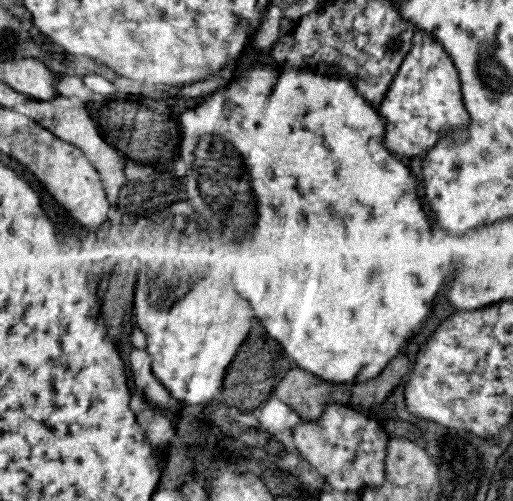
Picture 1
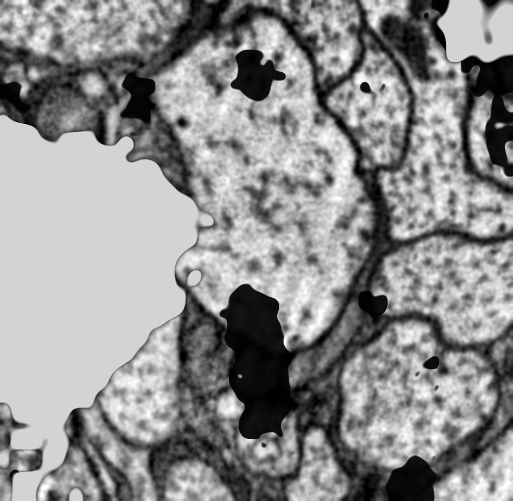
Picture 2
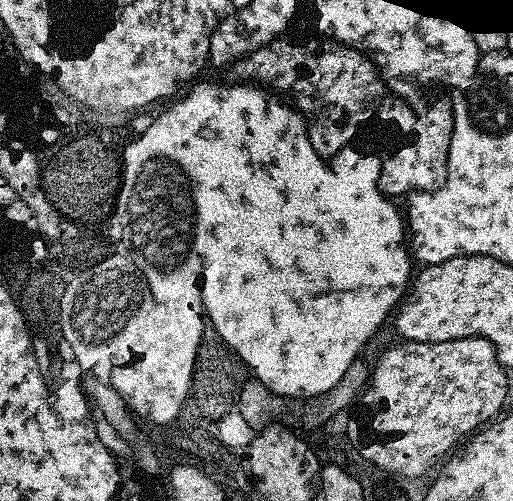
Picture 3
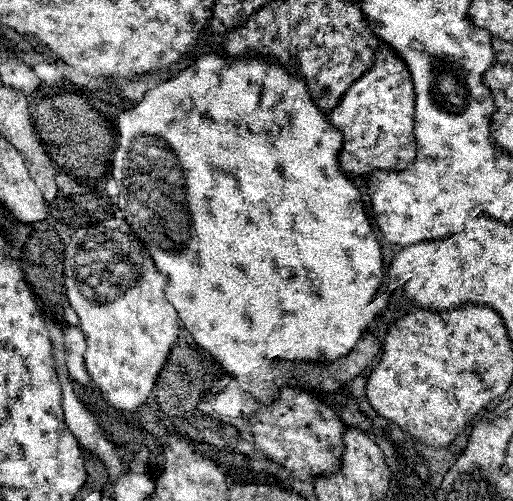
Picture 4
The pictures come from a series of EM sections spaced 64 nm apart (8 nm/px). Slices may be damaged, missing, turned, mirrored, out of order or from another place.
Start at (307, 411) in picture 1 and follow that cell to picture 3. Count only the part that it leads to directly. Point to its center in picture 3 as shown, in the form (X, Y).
(258, 407)

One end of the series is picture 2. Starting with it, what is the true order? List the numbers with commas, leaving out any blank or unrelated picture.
2, 3, 4, 1

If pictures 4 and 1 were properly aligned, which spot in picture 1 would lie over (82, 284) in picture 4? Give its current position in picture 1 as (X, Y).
(149, 293)

